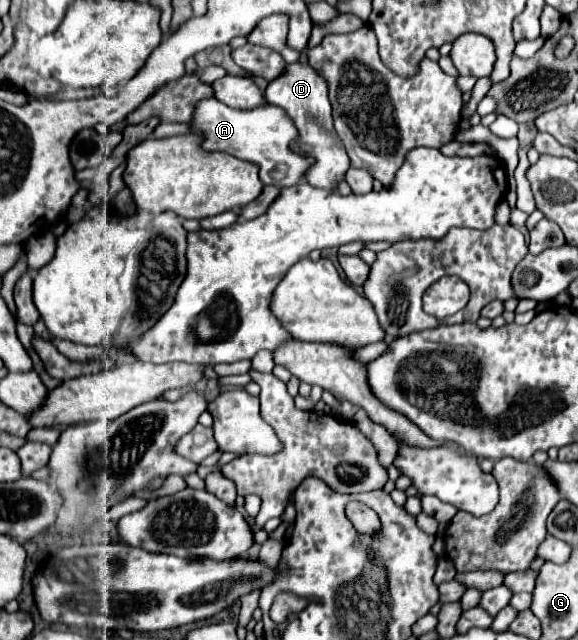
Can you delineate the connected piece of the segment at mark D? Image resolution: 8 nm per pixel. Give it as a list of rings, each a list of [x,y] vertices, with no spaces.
[[[292,63],[286,67],[284,75],[270,81],[264,95],[270,105],[286,109],[286,113],[294,121],[294,127],[298,127],[300,139],[294,141],[294,151],[302,151],[302,155],[310,155],[314,159],[314,165],[308,175],[304,175],[304,181],[312,187],[336,191],[338,183],[350,169],[350,157],[346,155],[346,149],[342,147],[342,141],[332,127],[332,107],[328,101],[326,81],[310,65]]]

